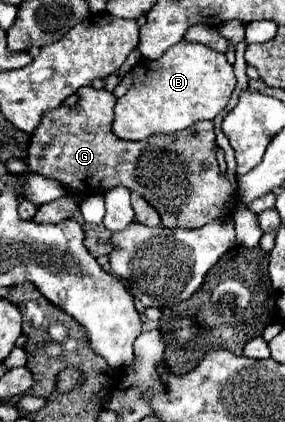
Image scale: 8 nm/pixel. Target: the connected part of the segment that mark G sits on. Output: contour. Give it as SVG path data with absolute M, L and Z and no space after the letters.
M85 86L81 88L81 92L77 92L77 96L79 102L75 106L63 104L41 118L39 140L31 140L29 146L29 158L27 158L29 170L59 180L69 190L79 190L79 192L109 190L119 184L127 186L129 190L137 190L161 214L161 222L167 228L201 228L207 222L223 218L227 212L231 212L235 192L231 194L231 184L227 182L227 178L221 178L219 172L219 162L215 158L213 122L203 120L177 134L157 134L139 142L127 142L117 138L111 130L113 108L117 102L115 94Z

